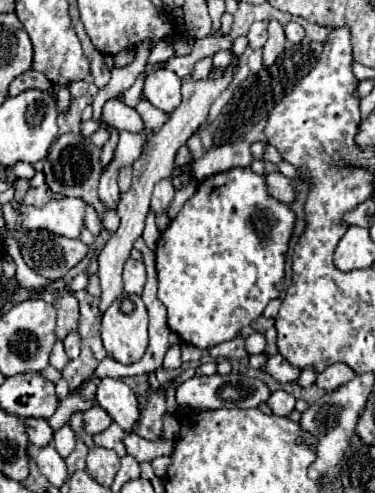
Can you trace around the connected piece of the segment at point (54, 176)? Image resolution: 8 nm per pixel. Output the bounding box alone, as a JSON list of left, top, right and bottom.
[44,133,120,233]

